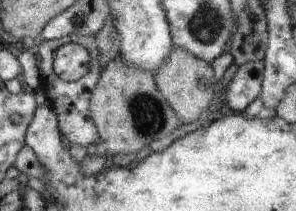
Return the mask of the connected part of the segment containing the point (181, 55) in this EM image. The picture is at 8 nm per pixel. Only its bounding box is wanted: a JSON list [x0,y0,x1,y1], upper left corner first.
[153,46,216,124]

